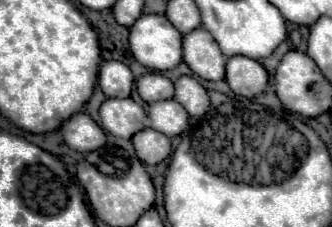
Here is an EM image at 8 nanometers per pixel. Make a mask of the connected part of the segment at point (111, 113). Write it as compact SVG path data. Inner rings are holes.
M107 98L101 104L101 126L119 138L131 138L145 128L145 110L131 98Z

